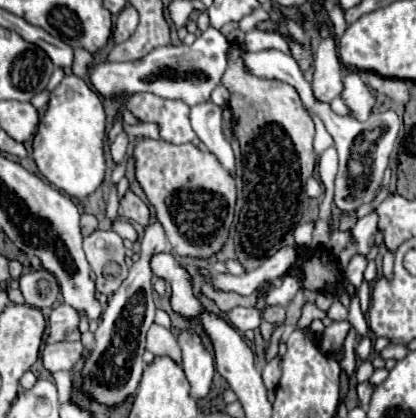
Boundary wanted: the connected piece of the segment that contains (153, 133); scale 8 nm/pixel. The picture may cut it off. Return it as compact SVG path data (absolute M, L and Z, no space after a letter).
M141 123L135 126L126 125L124 130L130 138L142 136L156 140L160 139L159 127L155 123Z

